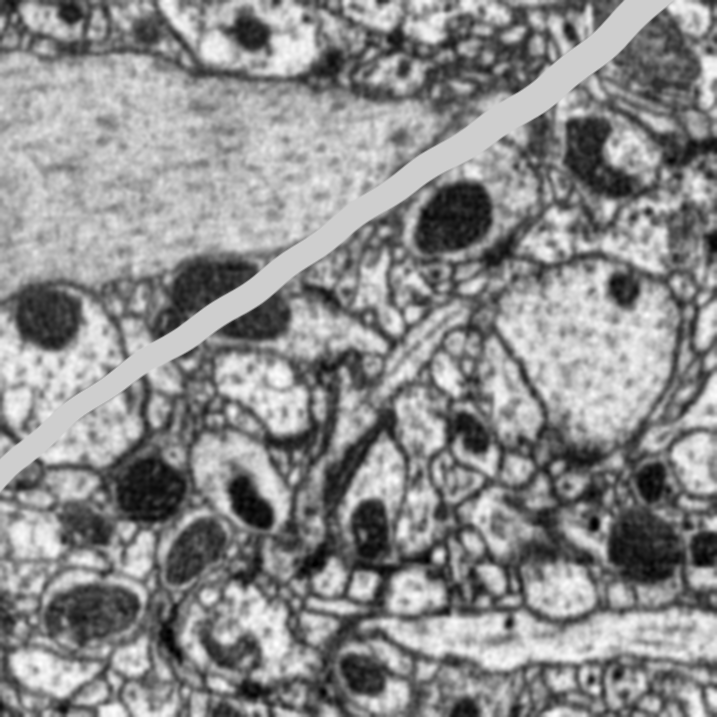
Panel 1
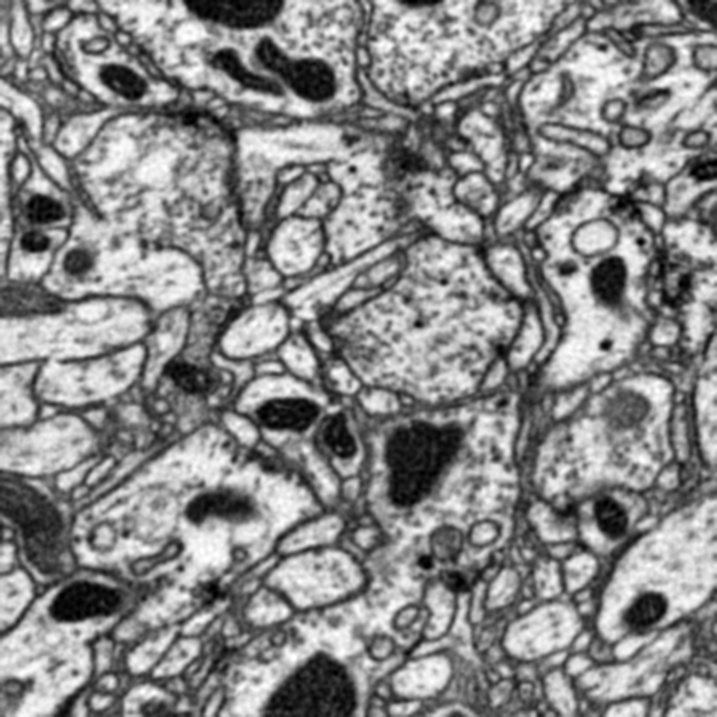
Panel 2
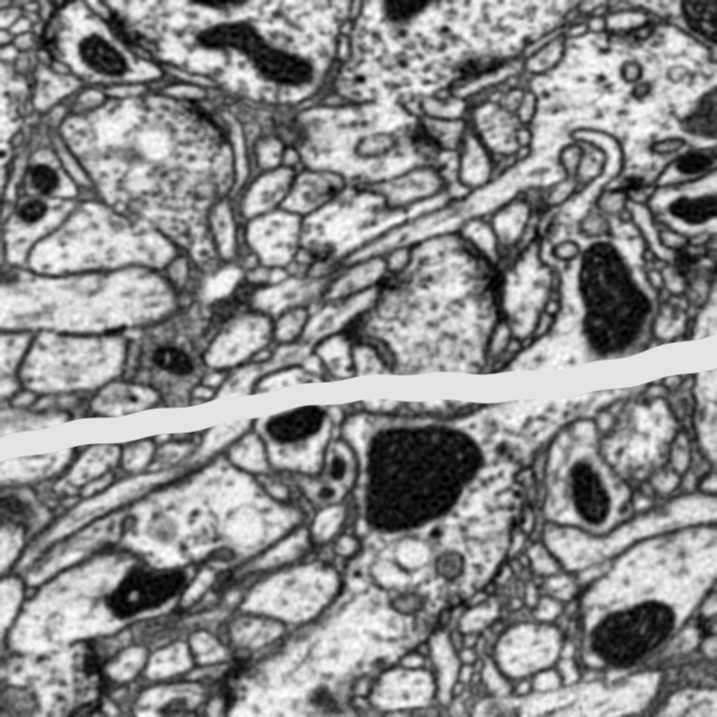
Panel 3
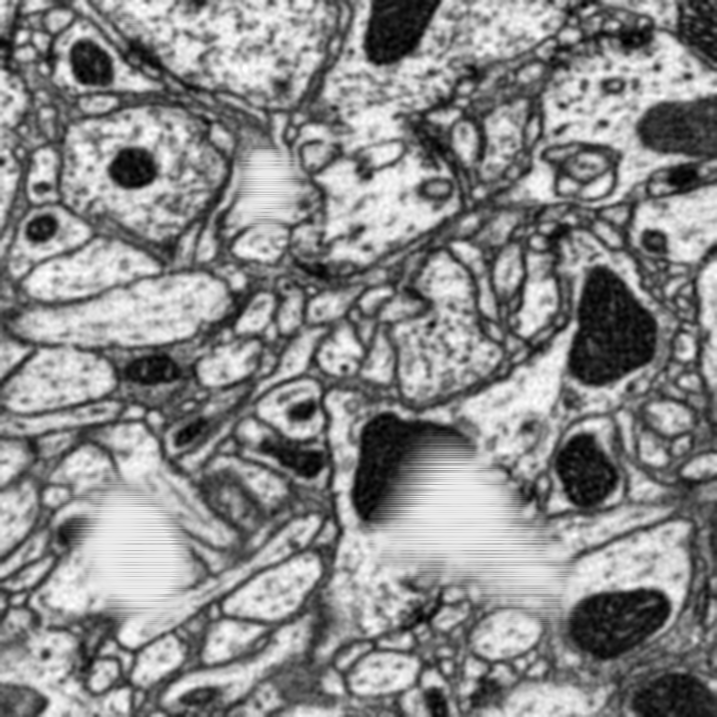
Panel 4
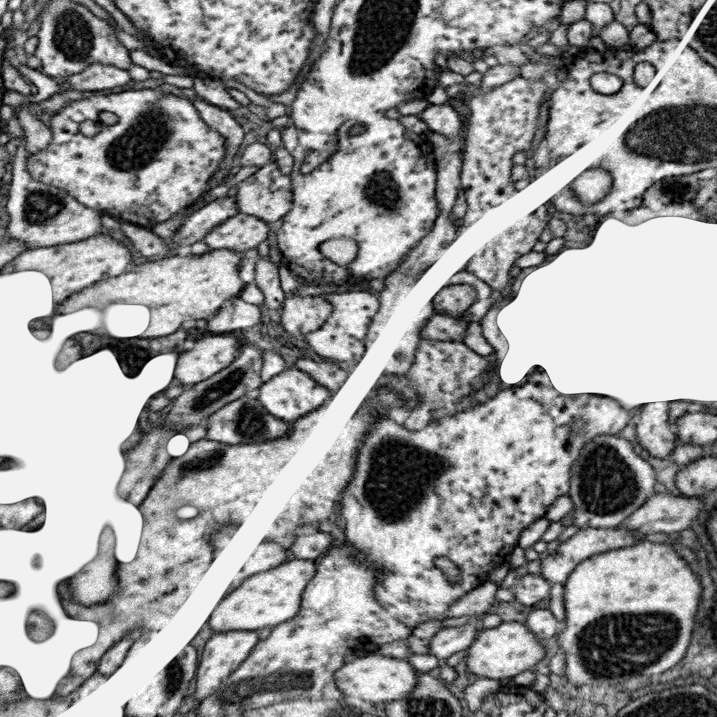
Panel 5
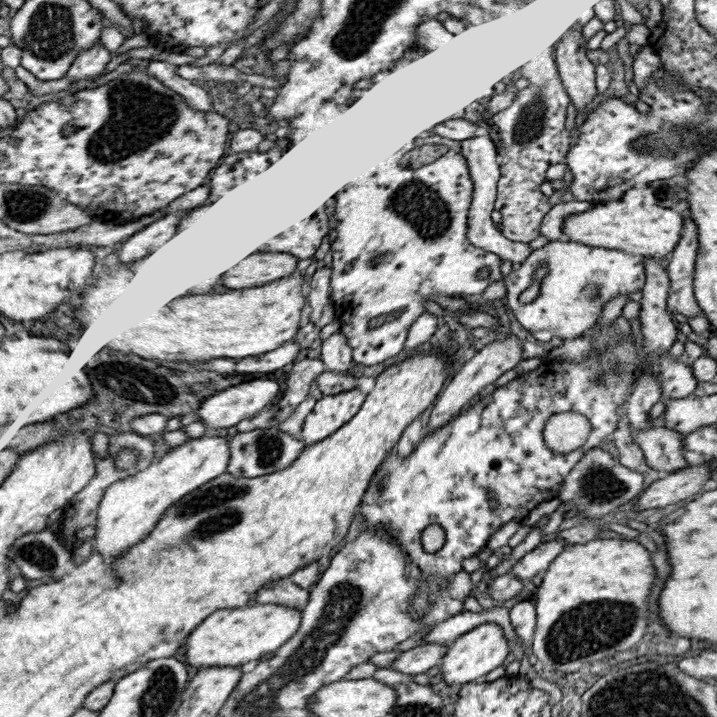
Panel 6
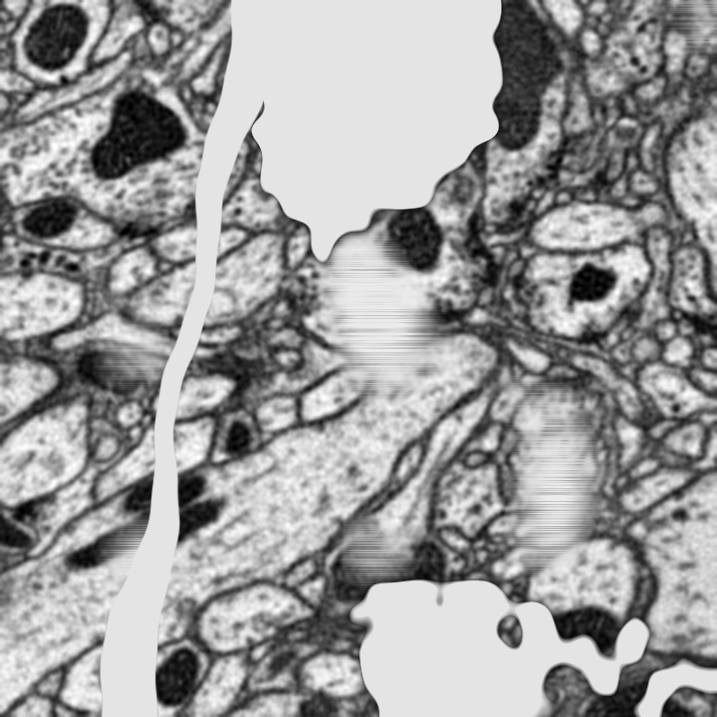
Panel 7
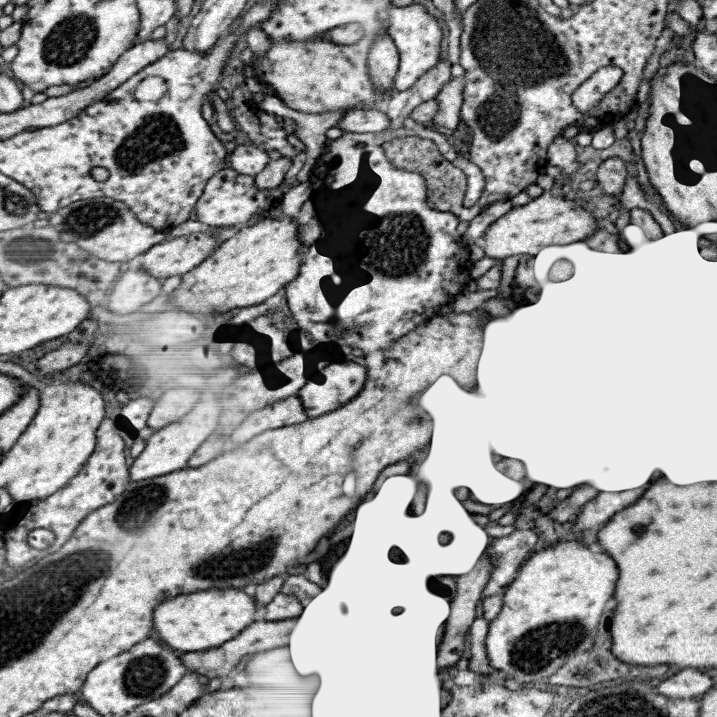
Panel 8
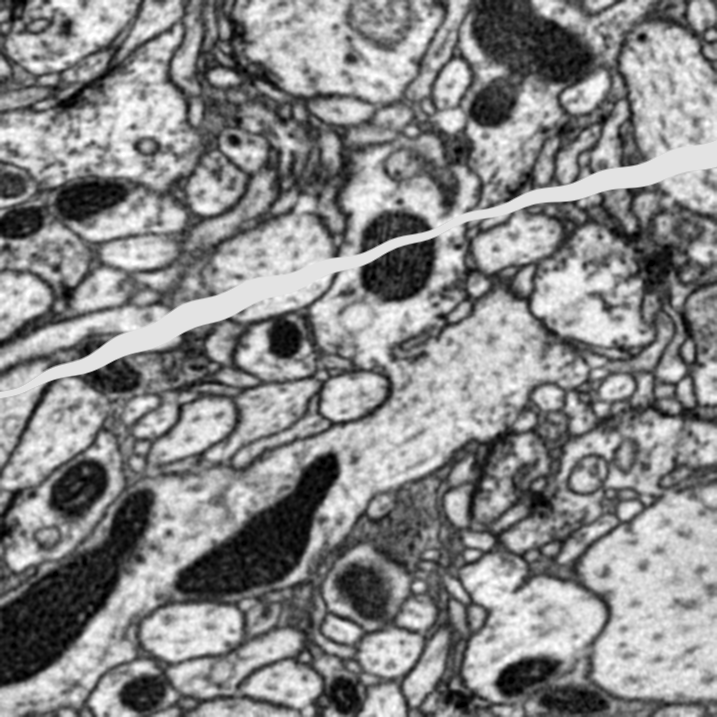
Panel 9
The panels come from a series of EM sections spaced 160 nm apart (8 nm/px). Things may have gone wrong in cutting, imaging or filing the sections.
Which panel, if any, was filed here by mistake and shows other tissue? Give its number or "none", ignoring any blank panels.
1

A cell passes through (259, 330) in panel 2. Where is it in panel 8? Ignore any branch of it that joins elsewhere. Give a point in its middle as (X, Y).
(175, 403)

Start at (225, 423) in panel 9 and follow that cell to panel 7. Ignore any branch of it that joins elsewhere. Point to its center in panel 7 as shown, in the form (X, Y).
(185, 445)

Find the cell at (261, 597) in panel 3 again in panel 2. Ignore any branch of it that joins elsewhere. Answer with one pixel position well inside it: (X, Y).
(309, 580)

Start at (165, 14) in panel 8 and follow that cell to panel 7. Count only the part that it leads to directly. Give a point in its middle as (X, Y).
(127, 20)

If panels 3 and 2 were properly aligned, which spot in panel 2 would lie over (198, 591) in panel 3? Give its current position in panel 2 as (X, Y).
(196, 587)

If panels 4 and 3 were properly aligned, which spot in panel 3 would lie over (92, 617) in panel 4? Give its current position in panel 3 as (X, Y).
(93, 622)

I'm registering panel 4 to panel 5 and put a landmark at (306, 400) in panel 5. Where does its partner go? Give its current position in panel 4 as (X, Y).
(310, 411)

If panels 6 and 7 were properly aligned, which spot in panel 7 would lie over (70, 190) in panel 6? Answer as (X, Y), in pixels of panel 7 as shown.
(79, 204)

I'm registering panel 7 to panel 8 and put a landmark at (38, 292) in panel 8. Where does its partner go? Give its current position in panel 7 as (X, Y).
(16, 288)

